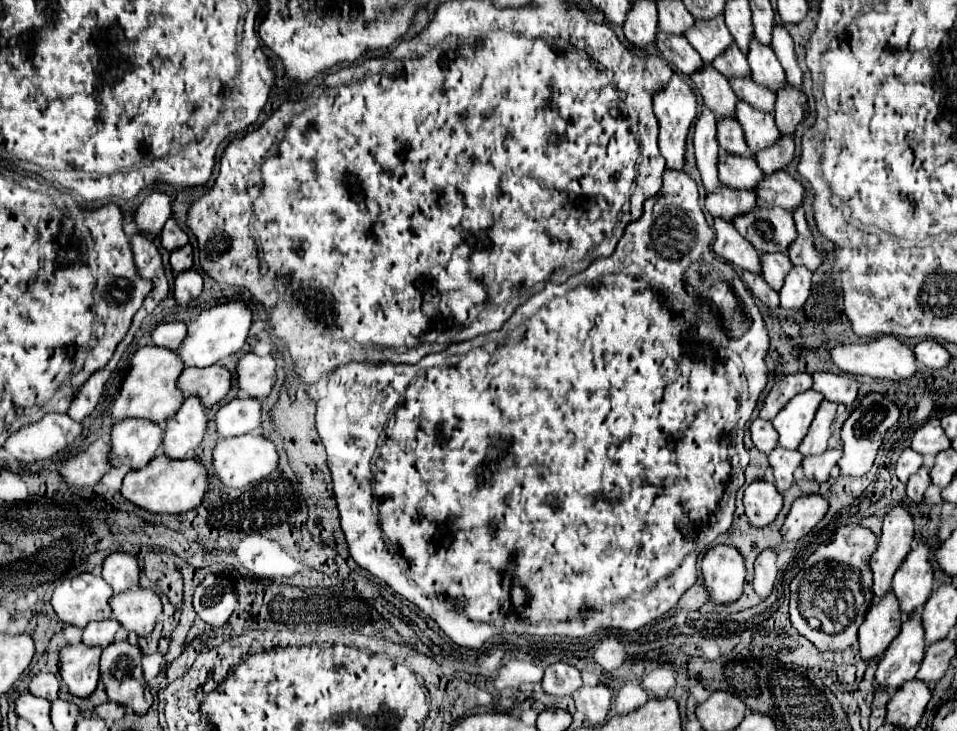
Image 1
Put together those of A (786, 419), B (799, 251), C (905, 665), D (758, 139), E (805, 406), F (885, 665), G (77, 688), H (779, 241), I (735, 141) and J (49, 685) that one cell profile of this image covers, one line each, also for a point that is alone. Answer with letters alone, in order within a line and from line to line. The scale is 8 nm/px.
A E
B
C F
D
G
H
I
J

